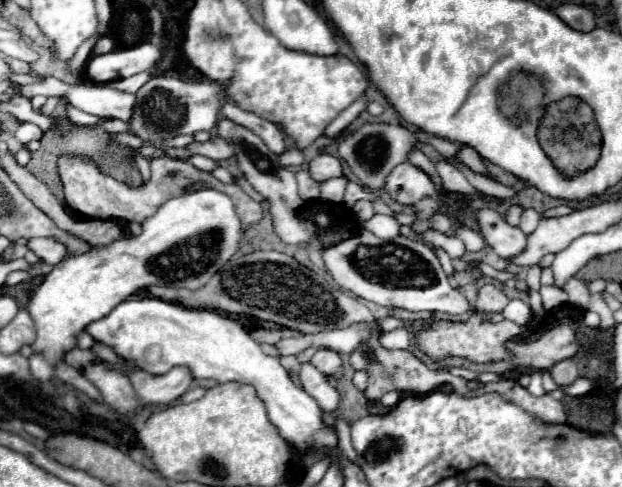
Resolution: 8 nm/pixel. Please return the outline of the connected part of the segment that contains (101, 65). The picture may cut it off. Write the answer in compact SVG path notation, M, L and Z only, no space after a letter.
M142 43L130 49L116 49L106 55L94 55L86 63L86 77L94 83L110 83L136 75L140 71L150 71L160 61L162 49L152 43Z

